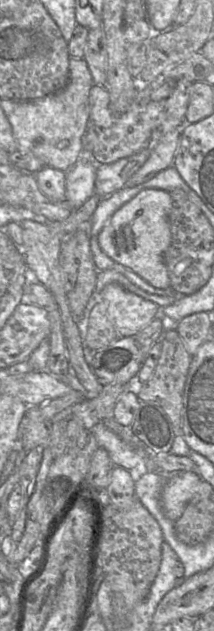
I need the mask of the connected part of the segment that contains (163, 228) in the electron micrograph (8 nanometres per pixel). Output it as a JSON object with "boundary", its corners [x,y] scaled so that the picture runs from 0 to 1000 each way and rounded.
{"boundary":[[[757,300],[668,301],[542,334],[458,372],[463,390],[491,403],[743,458],[794,458],[766,403],[799,385],[799,328],[790,304]]]}

